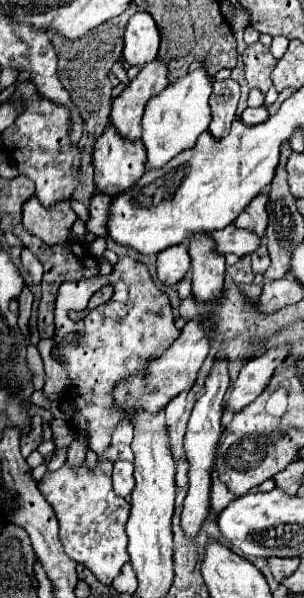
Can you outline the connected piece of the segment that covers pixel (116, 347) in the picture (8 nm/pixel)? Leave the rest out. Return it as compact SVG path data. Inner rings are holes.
M121 256L117 260L117 264L113 266L109 276L93 276L93 278L83 278L83 280L73 280L73 282L63 282L57 294L57 306L55 306L55 336L53 336L53 350L57 350L61 354L61 366L69 372L69 380L71 386L65 392L65 398L69 398L69 404L75 408L73 414L73 424L79 432L87 434L89 440L89 450L93 450L95 454L103 454L109 444L111 444L111 434L115 430L115 426L119 424L119 414L111 408L113 400L111 400L111 390L113 386L123 380L125 376L129 376L131 372L143 370L145 360L149 358L157 358L169 344L173 344L179 338L179 330L175 328L175 318L173 318L173 310L169 304L167 294L157 288L157 284L153 282L147 266L139 260ZM103 284L113 284L115 294L109 302L93 308L87 312L87 316L83 320L71 320L67 316L69 310L83 310L87 308L89 298L103 286Z

